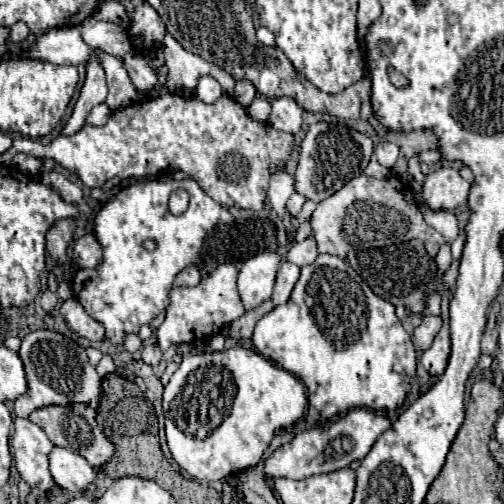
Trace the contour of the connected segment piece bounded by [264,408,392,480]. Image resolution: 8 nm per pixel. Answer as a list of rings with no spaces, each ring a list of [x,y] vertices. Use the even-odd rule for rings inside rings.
[[[352,408],[344,414],[338,416],[338,420],[332,420],[318,430],[304,430],[294,436],[292,442],[280,446],[264,466],[264,474],[270,478],[292,478],[292,480],[302,480],[312,474],[324,474],[324,472],[334,472],[340,468],[350,466],[354,460],[362,460],[376,438],[392,426],[392,418],[384,412],[376,412],[370,408]]]

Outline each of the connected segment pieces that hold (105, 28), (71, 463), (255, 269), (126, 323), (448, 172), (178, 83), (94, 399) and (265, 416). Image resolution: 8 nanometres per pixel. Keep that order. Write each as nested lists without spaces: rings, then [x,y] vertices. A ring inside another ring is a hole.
[[[88,18],[77,27],[88,46],[100,48],[100,50],[104,50],[110,56],[122,58],[122,56],[126,56],[132,50],[128,32],[120,24],[100,22],[96,18]]]
[[[54,448],[50,452],[50,472],[54,482],[68,492],[90,492],[98,490],[96,478],[98,470],[92,468],[84,456],[76,452],[68,452],[66,448]]]
[[[262,252],[244,262],[238,274],[238,292],[246,310],[256,308],[260,302],[272,296],[280,260],[282,258],[278,252]]]
[[[152,178],[137,181],[132,186],[122,188],[96,214],[94,234],[96,234],[98,242],[102,244],[104,258],[102,258],[102,266],[98,266],[96,270],[78,270],[78,274],[74,276],[74,282],[72,282],[76,300],[84,306],[84,310],[94,320],[104,324],[108,340],[112,340],[116,344],[122,344],[124,342],[124,334],[138,332],[140,326],[148,324],[154,316],[158,316],[162,310],[166,310],[166,306],[168,306],[168,292],[172,288],[174,276],[178,272],[182,272],[186,266],[196,264],[196,258],[200,256],[200,250],[202,250],[202,238],[214,226],[228,224],[232,220],[234,218],[230,216],[230,212],[224,206],[216,204],[210,196],[206,196],[202,192],[202,188],[194,180],[184,180],[184,182],[168,180],[168,182],[163,182]],[[178,188],[184,188],[190,194],[190,206],[188,206],[188,210],[182,216],[174,216],[168,210],[168,198]],[[148,242],[154,242],[154,248],[148,248],[146,246]]]
[[[436,168],[424,180],[422,198],[432,210],[454,210],[468,198],[470,184],[456,168]]]
[[[172,36],[164,38],[162,50],[168,66],[165,87],[169,92],[189,97],[196,88],[196,80],[202,75],[211,75],[220,83],[224,93],[228,96],[234,94],[236,82],[230,74],[215,64],[204,62],[200,56],[182,50]]]
[[[36,330],[22,338],[22,346],[18,354],[24,362],[24,370],[28,376],[28,392],[14,402],[16,416],[28,418],[30,412],[34,412],[36,408],[44,408],[52,404],[82,402],[82,404],[92,404],[94,410],[98,408],[102,400],[102,392],[100,392],[102,378],[96,374],[96,368],[90,364],[86,350],[78,346],[74,340],[54,330]]]
[[[236,344],[230,350],[186,356],[164,388],[162,402],[166,416],[166,438],[172,458],[198,482],[224,480],[256,466],[262,460],[262,454],[268,450],[276,430],[296,424],[302,418],[306,404],[308,400],[302,382],[242,344]]]

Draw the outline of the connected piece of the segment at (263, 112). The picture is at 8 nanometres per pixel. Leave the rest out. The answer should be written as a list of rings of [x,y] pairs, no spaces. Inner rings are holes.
[[[258,96],[250,106],[248,106],[248,112],[250,116],[256,120],[256,122],[266,122],[268,120],[268,114],[270,114],[270,102],[262,96]]]

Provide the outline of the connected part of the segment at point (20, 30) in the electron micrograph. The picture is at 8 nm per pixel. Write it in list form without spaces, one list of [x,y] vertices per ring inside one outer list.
[[[16,22],[12,28],[10,28],[10,40],[12,42],[24,42],[26,38],[30,38],[30,30],[24,22]]]

